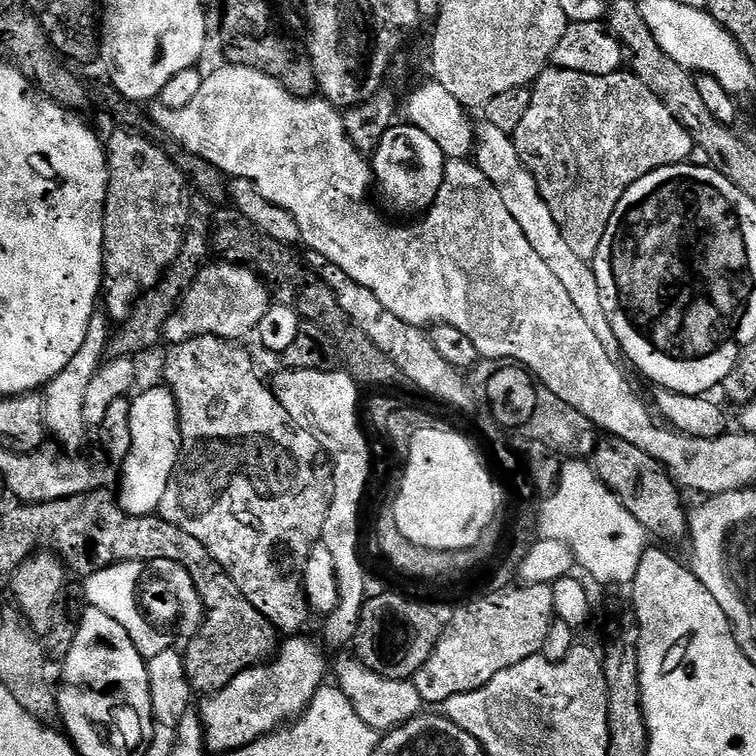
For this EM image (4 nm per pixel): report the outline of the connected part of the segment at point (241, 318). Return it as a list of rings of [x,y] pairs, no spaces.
[[[225,262],[217,263],[209,263],[201,268],[200,273],[196,275],[196,281],[188,288],[188,293],[184,295],[176,311],[164,323],[162,336],[165,341],[168,340],[169,345],[181,344],[195,336],[217,336],[220,340],[240,342],[243,341],[243,336],[251,337],[255,333],[258,322],[262,322],[262,314],[266,314],[266,310],[270,307],[269,285],[251,267]]]

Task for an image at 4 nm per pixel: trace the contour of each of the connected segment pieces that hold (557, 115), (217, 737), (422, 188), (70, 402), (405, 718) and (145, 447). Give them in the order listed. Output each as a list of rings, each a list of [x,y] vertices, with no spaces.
[[[549,66],[531,85],[530,110],[522,117],[518,130],[511,133],[518,158],[534,174],[562,238],[578,258],[595,260],[598,246],[602,246],[602,234],[610,226],[610,218],[626,190],[646,174],[662,166],[683,164],[693,146],[692,135],[680,125],[680,121],[666,110],[666,106],[631,71],[621,70],[614,74],[595,76],[578,74],[578,70],[562,70]]]
[[[296,634],[285,639],[288,641],[279,645],[271,660],[239,672],[221,692],[205,699],[208,701],[198,708],[198,715],[204,726],[204,746],[209,753],[231,754],[304,715],[320,688],[325,687],[324,675],[330,672],[330,664],[324,661],[319,646],[304,638]]]
[[[407,122],[393,123],[382,134],[382,142],[371,157],[374,188],[384,199],[384,204],[400,216],[416,218],[428,211],[438,198],[442,186],[446,157],[444,151],[421,128]]]
[[[98,310],[90,320],[81,349],[74,354],[62,374],[56,375],[45,387],[43,393],[45,429],[51,437],[53,435],[58,438],[57,443],[65,449],[80,447],[85,434],[88,434],[88,427],[83,417],[83,399],[86,398],[87,386],[90,386],[94,374],[100,368],[104,352],[107,353],[111,332],[112,321],[107,313]]]
[[[348,656],[334,664],[335,683],[340,692],[350,698],[354,712],[358,718],[362,718],[362,722],[366,722],[366,726],[373,728],[377,734],[387,734],[421,715],[425,707],[424,699],[418,694],[412,680],[387,680],[385,676],[374,674],[374,670],[367,668],[361,660]]]
[[[166,386],[137,391],[131,397],[130,434],[132,445],[130,454],[124,459],[118,487],[120,507],[132,516],[151,516],[162,502],[162,494],[176,473],[176,463],[180,460],[180,415],[176,409],[176,399]]]

